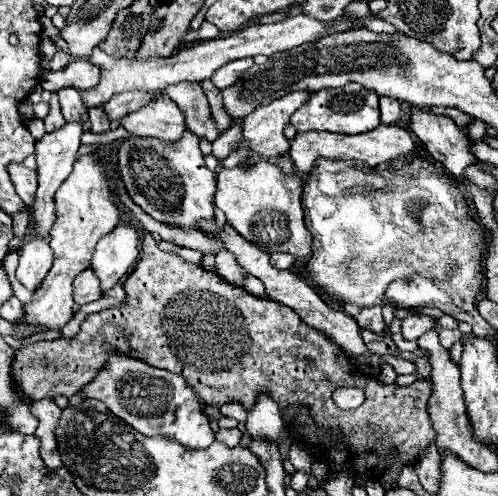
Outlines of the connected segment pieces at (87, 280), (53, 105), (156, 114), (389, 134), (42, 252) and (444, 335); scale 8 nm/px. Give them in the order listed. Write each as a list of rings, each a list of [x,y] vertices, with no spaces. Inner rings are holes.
[[[84,270],[74,280],[74,302],[76,304],[88,304],[100,298],[100,280],[96,278],[94,270]]]
[[[56,90],[52,92],[52,98],[49,101],[50,110],[48,115],[44,118],[45,131],[50,133],[61,128],[65,123],[65,119],[61,114],[58,96]]]
[[[154,96],[144,108],[120,118],[120,126],[134,136],[154,136],[164,142],[176,142],[186,130],[184,114],[168,96]]]
[[[380,124],[376,130],[366,132],[366,134],[332,134],[332,132],[298,132],[292,138],[292,148],[290,148],[290,158],[294,162],[294,168],[300,174],[308,174],[318,158],[328,158],[328,160],[356,160],[356,162],[366,162],[370,168],[376,168],[380,162],[412,154],[414,144],[412,136],[408,130],[400,126],[384,126]]]
[[[40,238],[28,240],[20,250],[20,266],[16,270],[18,280],[30,292],[34,292],[50,268],[52,268],[52,248],[48,240]]]
[[[438,328],[438,338],[440,338],[440,344],[442,344],[446,350],[450,350],[450,348],[452,348],[452,344],[454,344],[456,340],[462,340],[464,336],[462,336],[462,332],[460,332],[458,328],[454,328],[454,330]]]

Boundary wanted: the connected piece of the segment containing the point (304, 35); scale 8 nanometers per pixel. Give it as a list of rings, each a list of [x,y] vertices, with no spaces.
[[[298,14],[294,18],[286,18],[282,22],[276,24],[252,24],[248,28],[242,28],[240,32],[228,34],[228,36],[220,36],[214,40],[206,40],[206,42],[194,42],[186,48],[182,48],[180,52],[176,52],[174,56],[162,58],[162,56],[150,56],[148,60],[138,60],[138,58],[112,58],[106,52],[102,52],[100,48],[94,48],[90,62],[96,64],[100,68],[100,82],[96,84],[96,88],[88,88],[84,92],[80,92],[84,106],[92,108],[92,106],[102,106],[112,94],[116,92],[126,92],[126,90],[164,90],[172,84],[178,82],[202,82],[206,78],[210,78],[220,66],[238,60],[238,58],[252,58],[258,54],[264,56],[272,56],[276,52],[284,52],[284,50],[292,50],[304,42],[312,42],[312,40],[320,40],[328,34],[340,32],[342,26],[346,26],[344,22],[336,22],[330,28],[326,28],[324,22],[314,20],[310,16]]]

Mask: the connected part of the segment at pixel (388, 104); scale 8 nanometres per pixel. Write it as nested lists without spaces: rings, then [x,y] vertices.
[[[388,96],[380,98],[380,110],[382,110],[382,122],[394,124],[400,118],[400,102],[392,100]]]

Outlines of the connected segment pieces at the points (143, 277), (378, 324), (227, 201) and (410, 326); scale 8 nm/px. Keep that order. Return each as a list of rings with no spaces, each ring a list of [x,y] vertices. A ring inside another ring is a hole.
[[[144,232],[138,264],[126,278],[124,288],[126,300],[118,306],[90,314],[76,336],[56,340],[32,340],[20,350],[16,350],[16,356],[12,360],[12,376],[20,396],[28,396],[28,400],[32,402],[40,398],[74,396],[78,388],[88,384],[106,364],[108,350],[112,348],[116,352],[144,360],[154,368],[182,374],[186,382],[194,388],[194,392],[204,400],[204,404],[220,408],[226,402],[240,402],[246,410],[250,410],[260,394],[266,394],[276,400],[280,408],[304,404],[306,408],[310,408],[310,416],[314,420],[312,428],[302,428],[294,418],[284,420],[288,420],[292,430],[302,436],[306,448],[324,448],[324,444],[328,444],[330,440],[324,438],[322,432],[340,428],[340,436],[346,444],[350,458],[350,472],[354,476],[380,480],[384,470],[392,464],[388,452],[398,452],[398,462],[414,466],[420,458],[424,458],[428,444],[434,440],[434,430],[426,412],[426,402],[432,393],[432,380],[418,380],[410,386],[396,386],[382,384],[374,376],[362,374],[354,360],[348,358],[348,354],[330,336],[324,336],[316,328],[306,326],[292,308],[270,298],[252,296],[242,286],[230,284],[216,272],[186,262],[176,254],[162,252],[150,232]],[[340,386],[362,388],[366,396],[364,404],[356,410],[342,412],[332,400],[334,388]]]
[[[372,306],[372,308],[362,308],[360,314],[356,316],[356,322],[362,330],[370,330],[374,334],[384,332],[384,318],[382,318],[382,308]]]
[[[272,162],[256,164],[254,168],[236,166],[232,170],[220,170],[216,206],[226,214],[230,226],[264,252],[288,252],[296,258],[310,254],[312,236],[304,224],[304,210],[300,204],[304,176],[298,172],[284,174],[280,166]]]
[[[412,314],[406,316],[402,320],[402,336],[406,340],[418,340],[422,334],[426,334],[428,330],[432,330],[436,324],[434,318],[426,316],[426,314]]]

